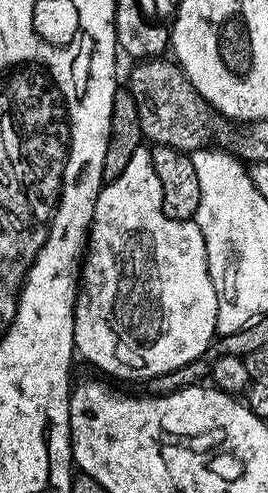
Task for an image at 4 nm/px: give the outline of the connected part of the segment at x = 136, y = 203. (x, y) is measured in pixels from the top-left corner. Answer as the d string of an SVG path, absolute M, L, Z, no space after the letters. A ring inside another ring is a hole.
M149 147L138 148L136 154L132 154L131 160L128 161L124 174L120 174L120 178L103 183L102 191L96 198L94 217L90 223L90 235L84 253L84 263L80 269L78 299L74 301L74 346L77 355L81 359L83 356L88 363L95 364L100 371L107 372L110 376L119 376L122 380L139 380L139 382L145 382L160 374L168 374L193 360L203 359L209 348L211 351L218 331L216 326L218 299L216 298L216 286L212 282L206 261L204 234L200 234L200 226L194 220L173 220L168 218L168 214L164 214L160 178L156 178L156 170L152 166L150 154Z

